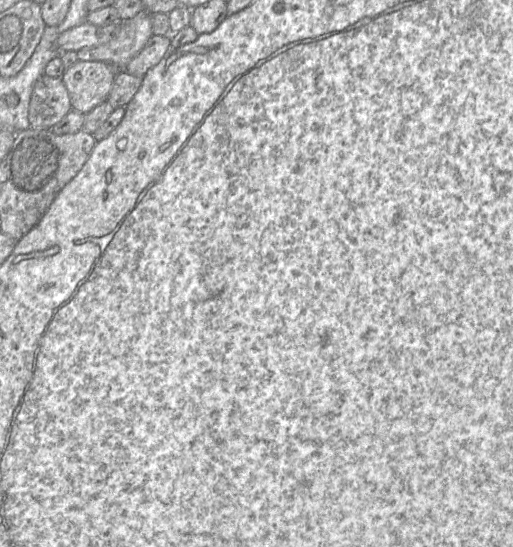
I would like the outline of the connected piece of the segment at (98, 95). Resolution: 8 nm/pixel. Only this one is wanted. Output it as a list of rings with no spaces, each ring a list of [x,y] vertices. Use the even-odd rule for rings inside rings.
[[[81,60],[65,69],[61,79],[69,94],[71,110],[87,114],[106,102],[117,71],[106,62]]]

